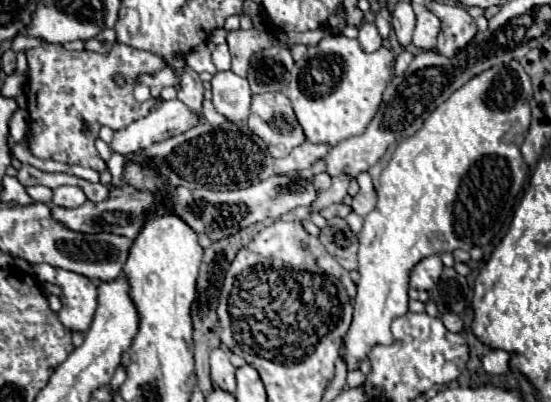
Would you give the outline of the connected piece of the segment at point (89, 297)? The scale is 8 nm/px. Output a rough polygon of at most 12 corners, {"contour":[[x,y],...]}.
{"contour":[[36,264],[34,274],[62,288],[60,322],[86,332],[96,310],[90,278]]}

